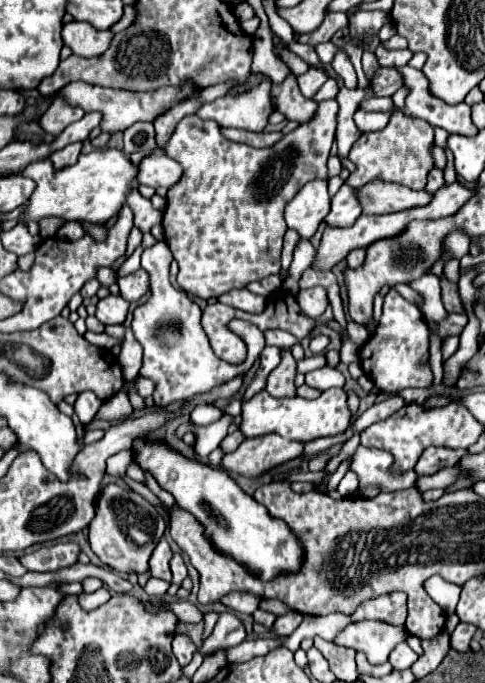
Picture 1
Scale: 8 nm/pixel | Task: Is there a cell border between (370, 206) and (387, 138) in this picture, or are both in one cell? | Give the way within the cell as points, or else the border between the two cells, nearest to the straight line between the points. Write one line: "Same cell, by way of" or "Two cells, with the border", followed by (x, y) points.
Two cells, with the border (355, 189), (368, 184), (376, 177), (408, 186), (416, 191), (425, 189)

